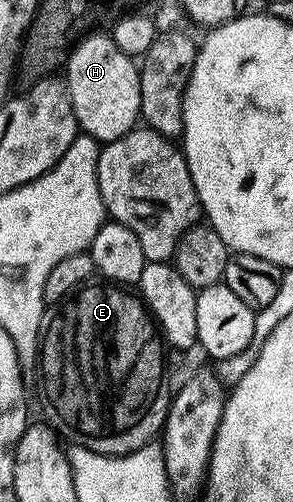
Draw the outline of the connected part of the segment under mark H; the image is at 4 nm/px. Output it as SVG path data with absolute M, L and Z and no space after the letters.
M90 34L80 41L64 65L63 79L69 86L71 106L84 135L108 142L133 131L141 114L141 74L134 57L119 50L112 35Z

